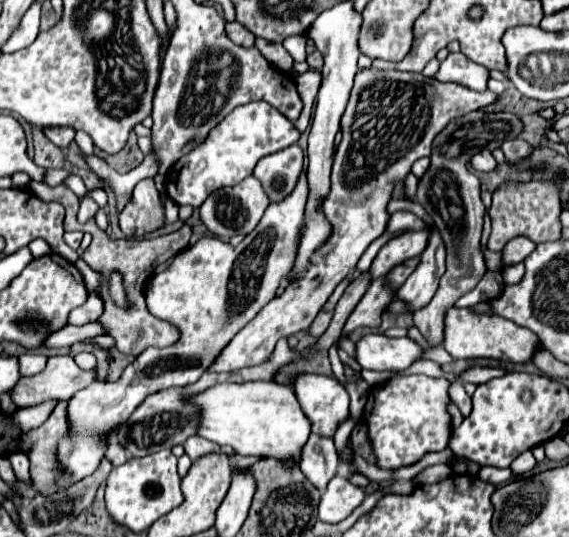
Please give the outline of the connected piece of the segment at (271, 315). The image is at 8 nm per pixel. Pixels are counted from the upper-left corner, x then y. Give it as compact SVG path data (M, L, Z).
M358 71L348 107L342 115L342 141L334 153L332 191L324 201L324 213L334 231L314 253L314 267L318 267L320 275L308 287L296 289L290 285L282 295L272 299L254 317L254 323L248 323L230 341L230 347L222 351L218 363L214 363L210 371L230 373L258 365L270 357L280 337L308 331L336 285L354 273L356 263L368 245L386 231L390 219L386 205L392 199L394 185L406 179L414 161L430 155L434 137L442 133L450 121L496 101L500 101L500 97L492 91L478 93L458 83L434 83L434 79L428 79L422 73Z

